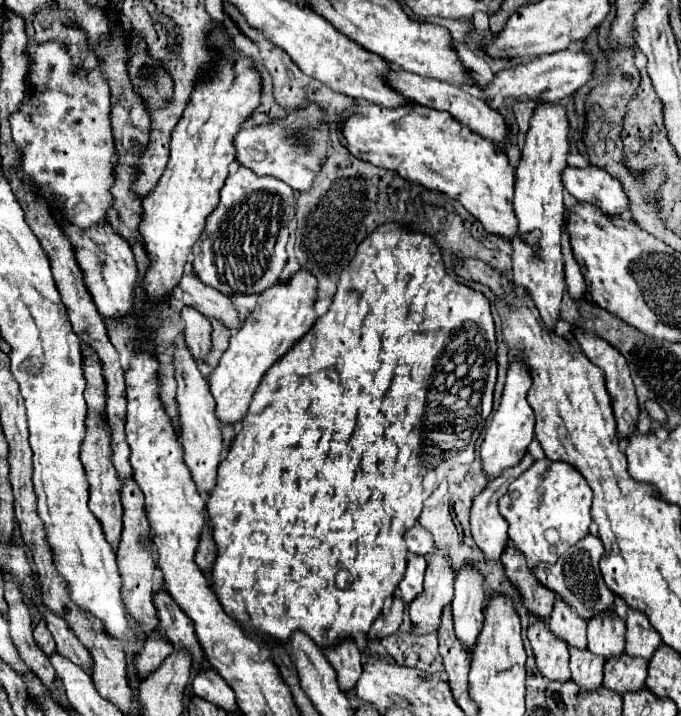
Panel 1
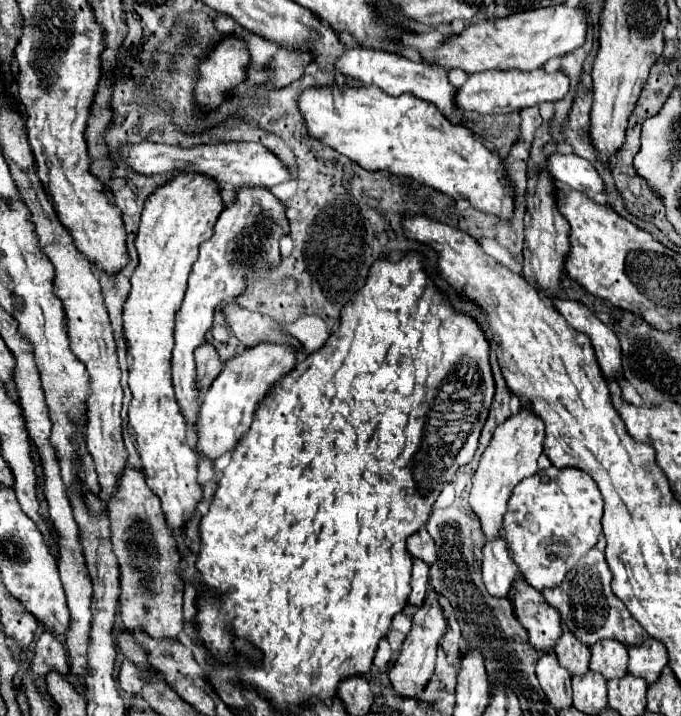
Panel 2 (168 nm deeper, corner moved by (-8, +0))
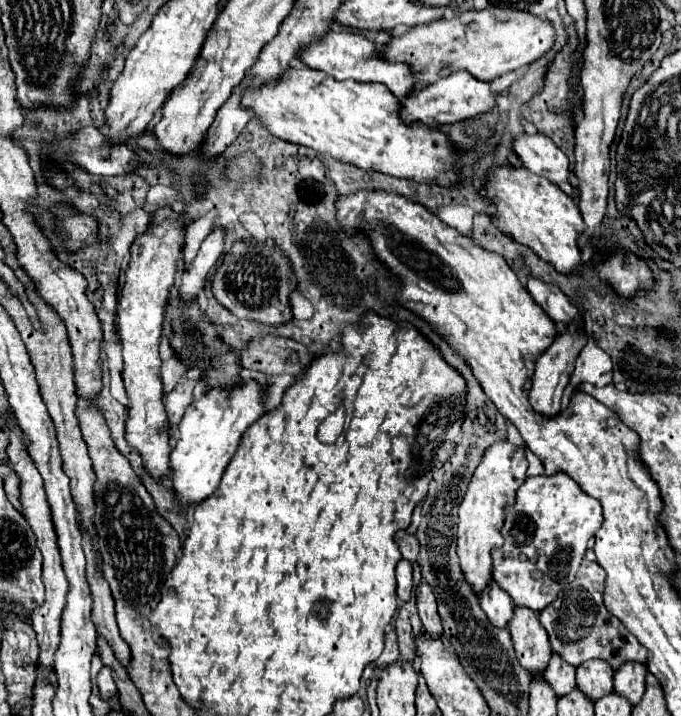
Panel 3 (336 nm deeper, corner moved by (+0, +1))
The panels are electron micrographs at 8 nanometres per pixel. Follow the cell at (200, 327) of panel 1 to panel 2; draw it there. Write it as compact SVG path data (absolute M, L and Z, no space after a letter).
M203 341L195 349L195 361L197 361L197 379L199 379L201 389L203 389L203 387L213 383L213 379L221 373L223 365L221 365L217 349L211 341Z

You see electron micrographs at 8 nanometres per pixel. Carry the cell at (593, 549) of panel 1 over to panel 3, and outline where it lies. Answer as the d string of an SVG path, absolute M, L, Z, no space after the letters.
M583 560L577 578L569 584L567 590L559 594L553 606L547 606L539 614L541 626L549 634L549 642L555 654L559 654L571 666L581 666L587 660L605 660L613 670L619 670L623 662L647 664L647 650L627 628L609 628L611 614L603 604L605 588L605 570L597 562Z

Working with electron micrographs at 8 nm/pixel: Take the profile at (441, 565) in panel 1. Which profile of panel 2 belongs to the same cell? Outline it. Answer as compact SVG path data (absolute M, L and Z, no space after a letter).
M431 589L425 597L425 603L417 609L417 613L413 615L413 627L405 637L405 643L401 647L401 655L397 657L397 661L391 665L389 671L389 681L391 687L401 693L401 695L409 695L409 697L419 697L421 687L425 687L425 683L429 681L431 673L433 673L433 663L435 663L435 651L439 641L443 639L445 631L447 631L447 619L445 619L445 611L437 601L439 593L435 589Z

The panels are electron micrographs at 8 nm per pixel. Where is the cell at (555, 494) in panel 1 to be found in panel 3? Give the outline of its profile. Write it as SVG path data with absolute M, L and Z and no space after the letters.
M567 474L555 476L535 476L525 478L525 482L517 490L515 506L507 510L505 524L501 534L505 538L503 546L493 552L493 580L505 590L515 606L531 608L533 612L541 612L549 604L555 602L557 594L573 582L579 564L585 556L587 542L595 536L601 526L601 504L595 498L589 498L585 492L577 488L577 484Z

